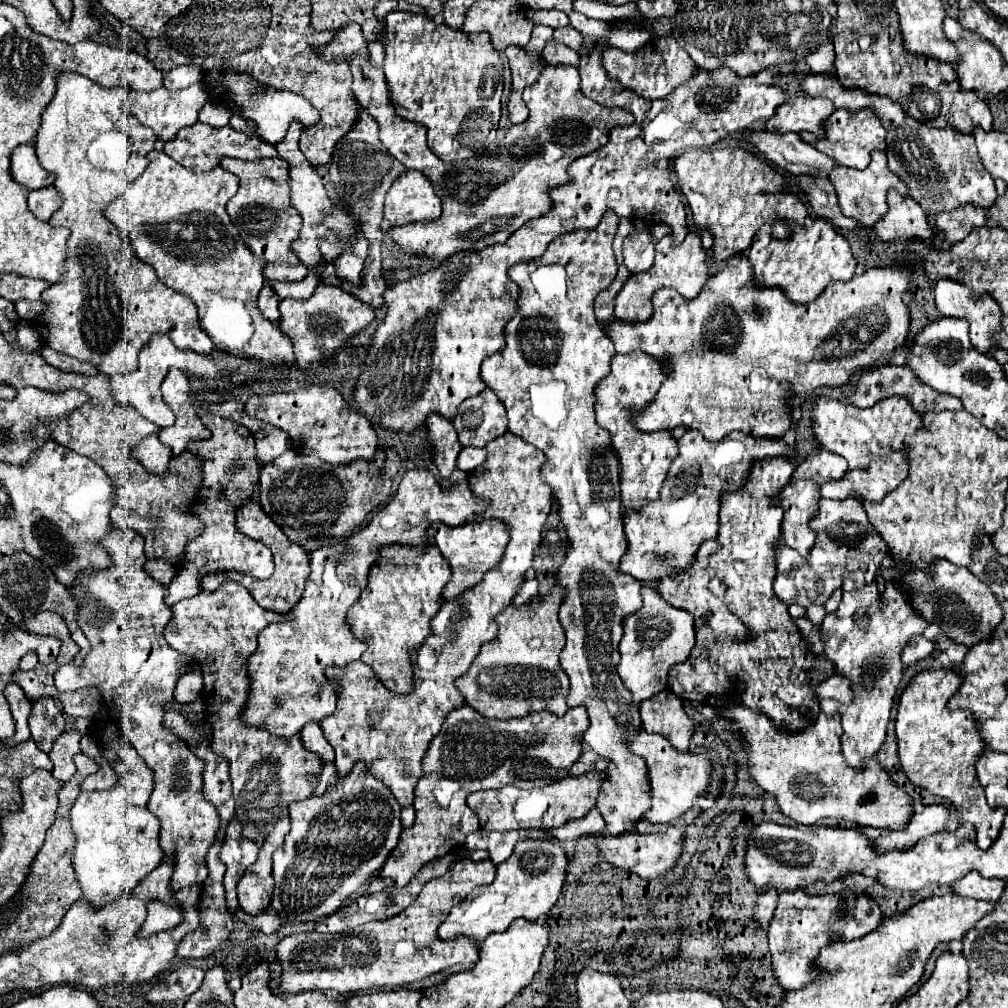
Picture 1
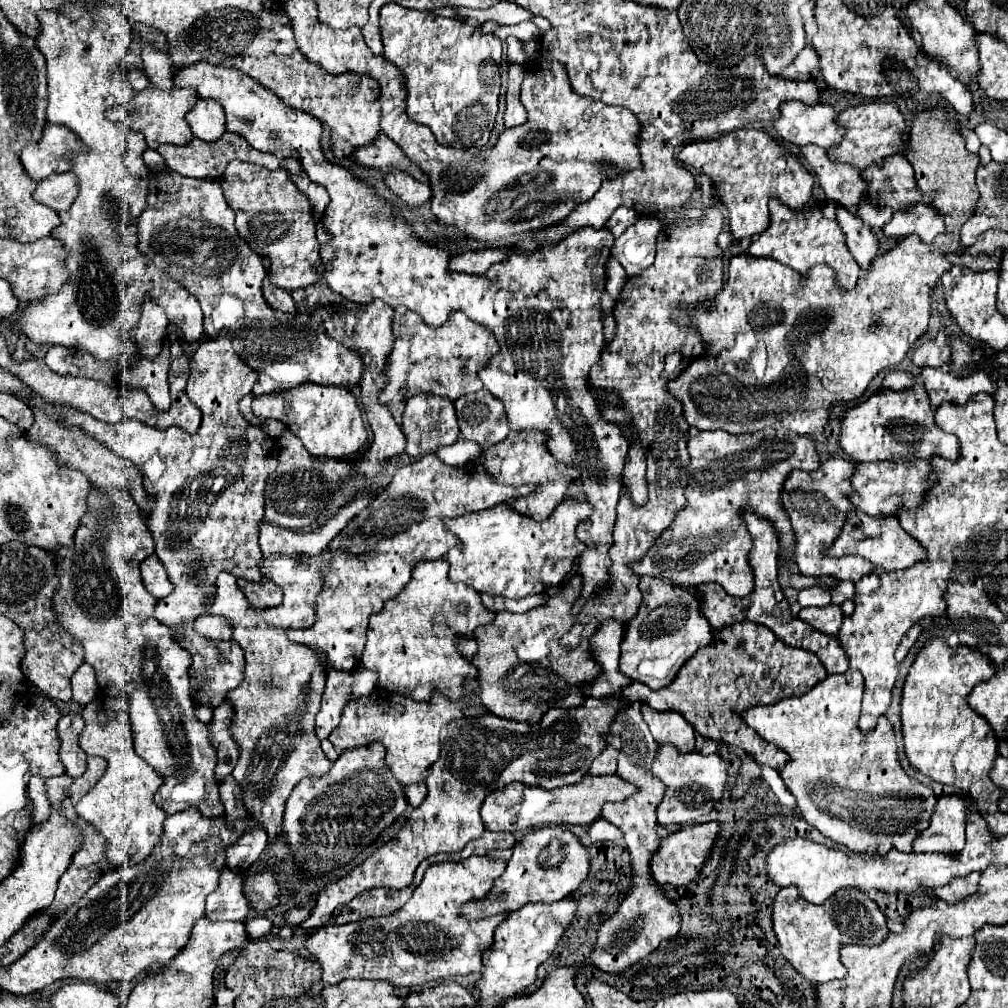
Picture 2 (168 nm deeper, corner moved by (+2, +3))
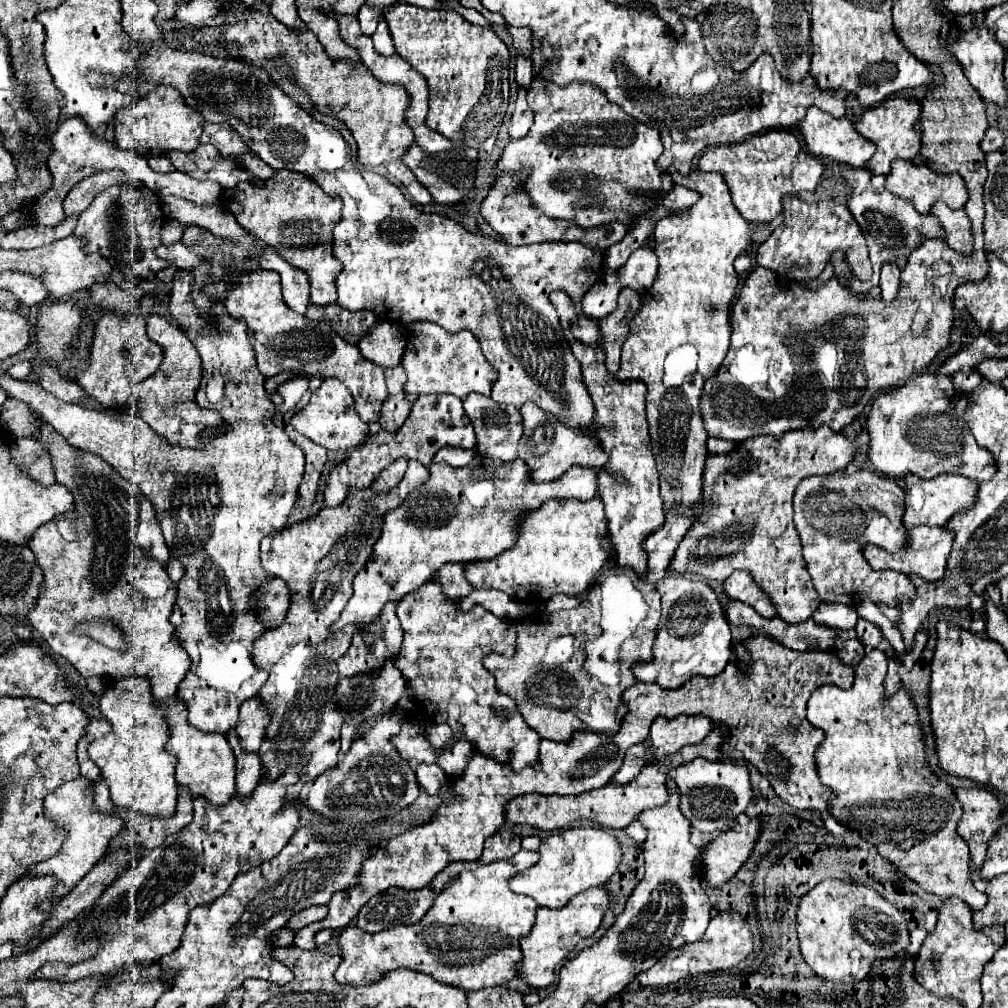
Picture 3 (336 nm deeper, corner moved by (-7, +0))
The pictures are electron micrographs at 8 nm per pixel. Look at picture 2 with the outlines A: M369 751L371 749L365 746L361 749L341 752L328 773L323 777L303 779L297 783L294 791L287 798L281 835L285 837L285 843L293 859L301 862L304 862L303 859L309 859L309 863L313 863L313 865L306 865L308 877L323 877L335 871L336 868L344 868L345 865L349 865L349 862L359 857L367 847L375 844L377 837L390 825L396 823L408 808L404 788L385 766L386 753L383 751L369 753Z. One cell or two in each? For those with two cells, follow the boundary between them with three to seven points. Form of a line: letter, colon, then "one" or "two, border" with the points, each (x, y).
A: one

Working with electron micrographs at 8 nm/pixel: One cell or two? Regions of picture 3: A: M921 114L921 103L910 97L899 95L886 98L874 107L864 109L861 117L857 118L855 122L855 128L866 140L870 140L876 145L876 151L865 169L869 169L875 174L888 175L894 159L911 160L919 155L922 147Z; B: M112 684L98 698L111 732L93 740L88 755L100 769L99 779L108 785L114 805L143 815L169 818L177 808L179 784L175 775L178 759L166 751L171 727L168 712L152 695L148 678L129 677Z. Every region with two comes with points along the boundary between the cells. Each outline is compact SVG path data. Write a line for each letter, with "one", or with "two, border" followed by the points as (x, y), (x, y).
A: one
B: one

